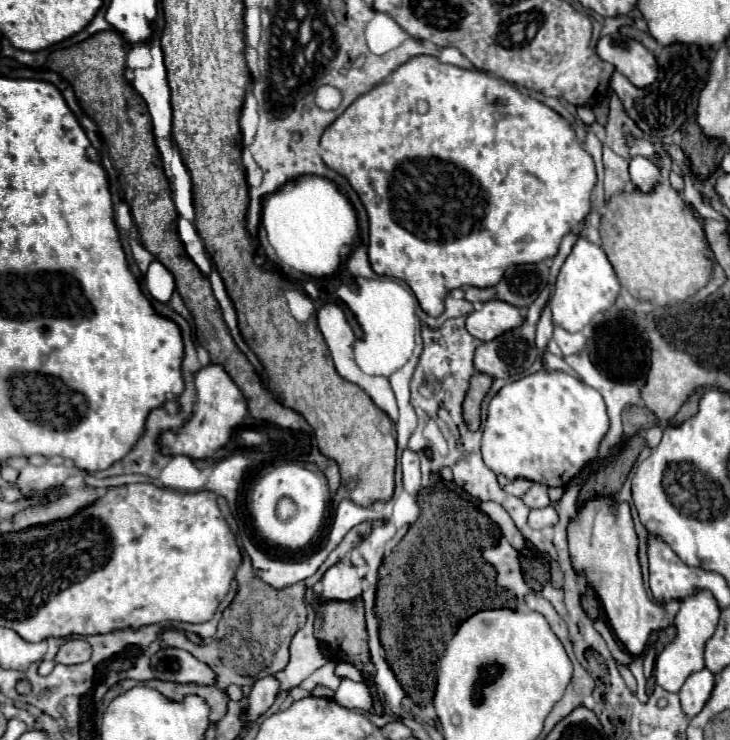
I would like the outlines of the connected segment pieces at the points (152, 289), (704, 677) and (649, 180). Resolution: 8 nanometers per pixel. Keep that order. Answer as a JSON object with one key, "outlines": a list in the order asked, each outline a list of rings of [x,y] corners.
{"outlines":[[[[157,259],[151,261],[147,275],[145,275],[145,283],[147,283],[149,293],[161,303],[167,303],[171,299],[173,289],[175,289],[175,281],[173,281],[171,271],[165,269],[165,265]]],[[[707,669],[695,671],[687,677],[685,685],[679,691],[679,699],[681,699],[681,709],[685,713],[685,717],[695,717],[703,705],[707,703],[709,695],[713,689],[713,673],[709,673]]],[[[633,157],[629,161],[629,177],[637,191],[651,193],[661,179],[661,169],[659,169],[657,161],[653,161],[653,159]]]]}

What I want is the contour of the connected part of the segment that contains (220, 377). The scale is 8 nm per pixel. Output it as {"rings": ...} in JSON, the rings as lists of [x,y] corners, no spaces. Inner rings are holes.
{"rings":[[[207,365],[203,367],[195,377],[197,387],[197,403],[193,409],[193,417],[183,425],[181,431],[167,431],[161,435],[161,447],[167,455],[187,455],[191,459],[207,459],[211,457],[219,447],[223,447],[237,425],[241,425],[245,413],[247,413],[247,401],[241,393],[241,389],[235,385],[235,381],[225,373],[221,365]]]}

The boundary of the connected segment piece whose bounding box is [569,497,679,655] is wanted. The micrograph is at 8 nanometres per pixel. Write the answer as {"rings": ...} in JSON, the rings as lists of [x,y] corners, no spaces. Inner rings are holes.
{"rings":[[[595,497],[585,503],[569,523],[569,551],[575,569],[587,579],[587,585],[593,587],[601,599],[615,637],[631,655],[641,655],[649,633],[673,623],[679,603],[667,603],[661,607],[651,603],[647,597],[637,561],[637,533],[633,529],[629,505],[617,503],[609,497]]]}

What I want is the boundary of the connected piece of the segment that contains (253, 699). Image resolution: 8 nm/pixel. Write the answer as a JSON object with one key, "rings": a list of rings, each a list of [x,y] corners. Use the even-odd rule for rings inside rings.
{"rings":[[[275,675],[255,681],[251,695],[249,695],[249,711],[245,715],[245,719],[249,723],[253,723],[261,713],[265,713],[273,705],[273,701],[279,693],[279,687],[281,687],[281,681]]]}

